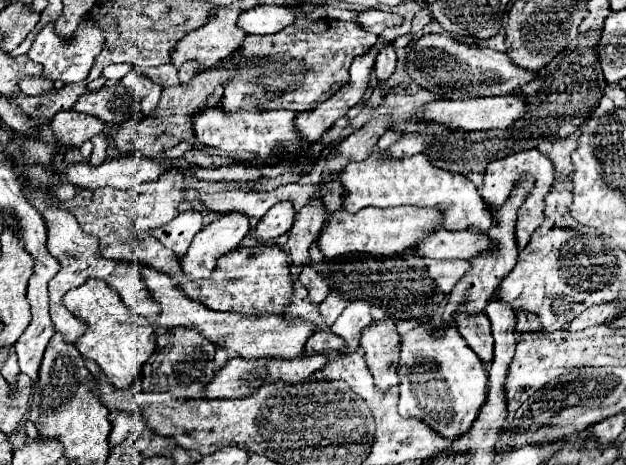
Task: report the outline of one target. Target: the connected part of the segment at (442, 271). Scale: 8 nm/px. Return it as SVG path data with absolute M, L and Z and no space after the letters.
M431 260L431 264L427 266L427 274L431 276L431 280L437 284L437 288L445 294L451 292L451 288L455 286L455 282L469 270L469 262L467 260L449 260L449 262L441 262L441 260Z

